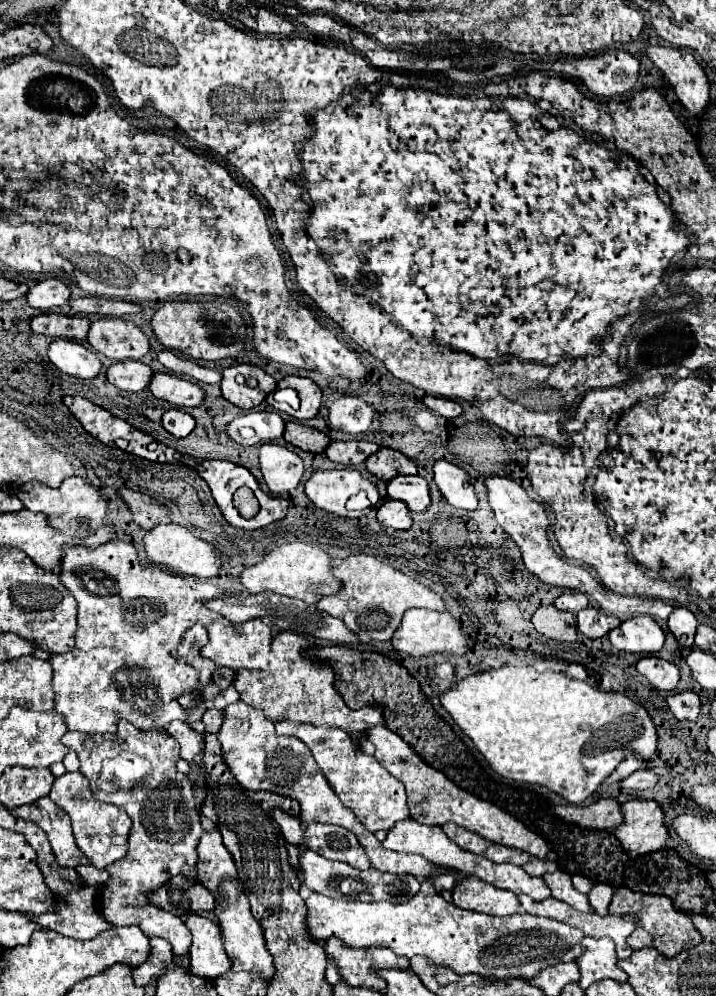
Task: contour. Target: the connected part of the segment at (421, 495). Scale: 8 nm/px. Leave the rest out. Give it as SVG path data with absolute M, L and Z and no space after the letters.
M398 475L388 483L386 491L390 499L404 501L410 511L424 511L430 505L428 483L420 475Z

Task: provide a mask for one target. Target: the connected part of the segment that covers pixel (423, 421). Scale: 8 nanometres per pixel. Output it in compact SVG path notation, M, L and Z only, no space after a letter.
M428 409L426 411L418 411L416 417L414 417L414 421L424 431L434 431L438 427L438 417L432 411L428 411Z

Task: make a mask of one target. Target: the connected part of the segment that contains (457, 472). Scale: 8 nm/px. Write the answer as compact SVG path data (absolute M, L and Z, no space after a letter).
M436 461L434 465L434 481L442 493L442 497L458 509L474 511L478 507L478 499L474 487L468 481L464 469L456 467L450 461Z

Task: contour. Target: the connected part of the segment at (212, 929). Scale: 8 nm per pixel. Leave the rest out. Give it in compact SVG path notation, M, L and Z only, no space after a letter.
M188 915L186 927L194 935L194 957L190 957L190 971L198 977L216 979L230 969L228 955L222 945L222 929L202 915Z

